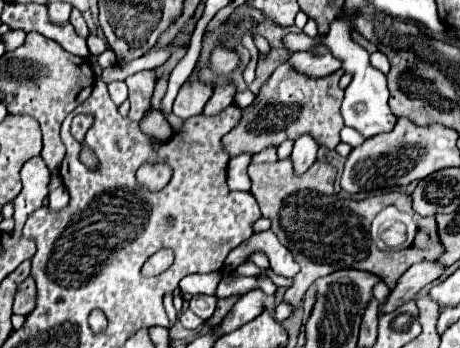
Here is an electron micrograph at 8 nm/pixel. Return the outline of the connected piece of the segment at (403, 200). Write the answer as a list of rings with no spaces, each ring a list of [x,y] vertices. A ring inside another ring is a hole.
[[[277,160],[271,164],[251,164],[249,166],[251,192],[255,194],[261,214],[271,220],[271,230],[275,236],[291,250],[295,262],[301,266],[299,274],[293,278],[293,286],[285,292],[285,300],[293,304],[293,308],[303,304],[305,290],[321,276],[331,274],[341,268],[359,268],[377,272],[389,288],[397,284],[397,278],[411,266],[422,261],[435,261],[444,253],[439,241],[435,216],[422,217],[412,212],[411,198],[407,194],[391,192],[383,196],[371,196],[363,202],[341,200],[335,196],[335,168],[331,164],[315,162],[305,174],[295,176],[291,168],[291,160]],[[395,204],[401,211],[411,211],[418,228],[427,229],[431,241],[430,253],[423,250],[391,250],[381,252],[369,236],[371,220],[379,214],[381,208]]]

